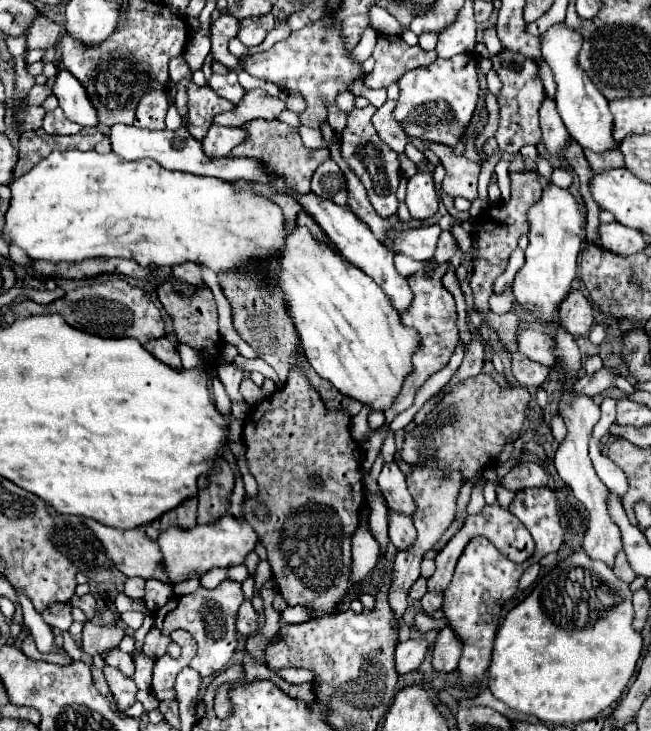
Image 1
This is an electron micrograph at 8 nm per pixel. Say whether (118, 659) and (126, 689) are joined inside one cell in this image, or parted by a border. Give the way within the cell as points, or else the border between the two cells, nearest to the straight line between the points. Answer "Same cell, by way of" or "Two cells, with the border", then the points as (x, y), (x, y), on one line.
Two cells, with the border (106, 665), (120, 670), (120, 672), (122, 672), (122, 674), (125, 674), (126, 676), (132, 677)

